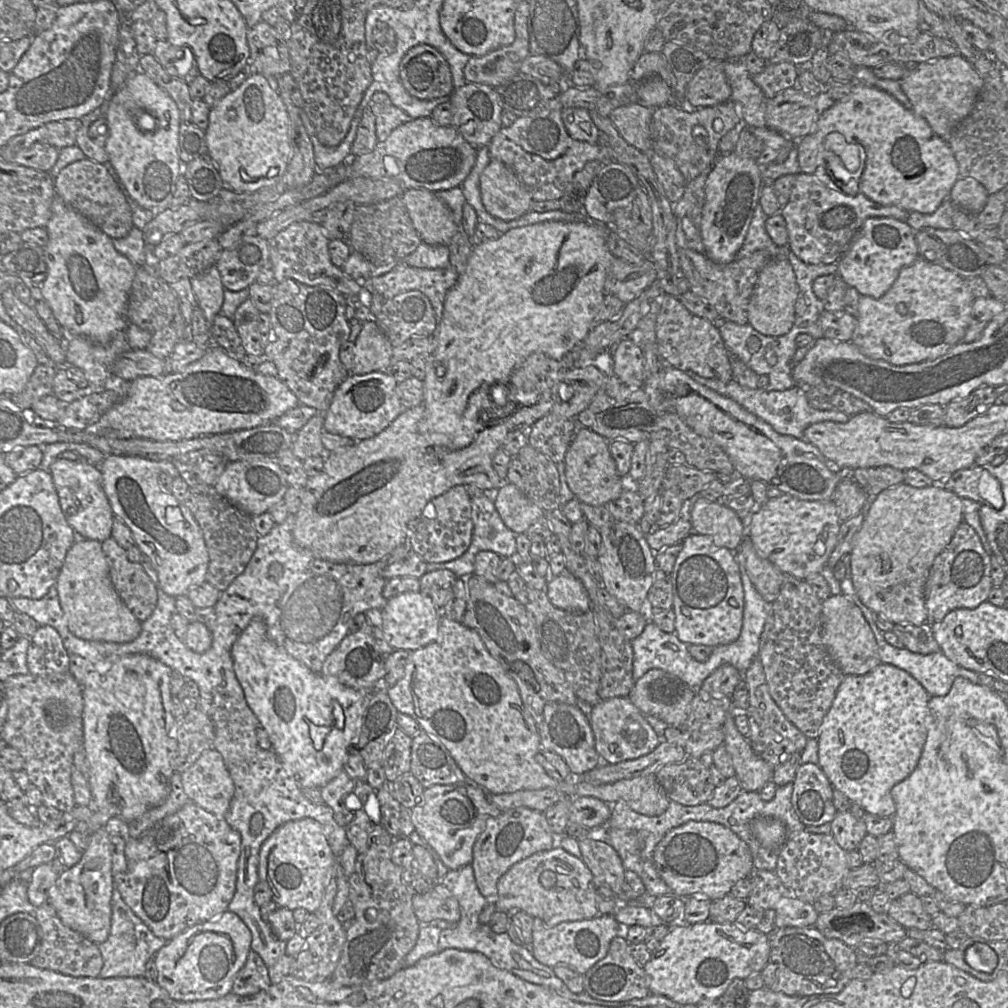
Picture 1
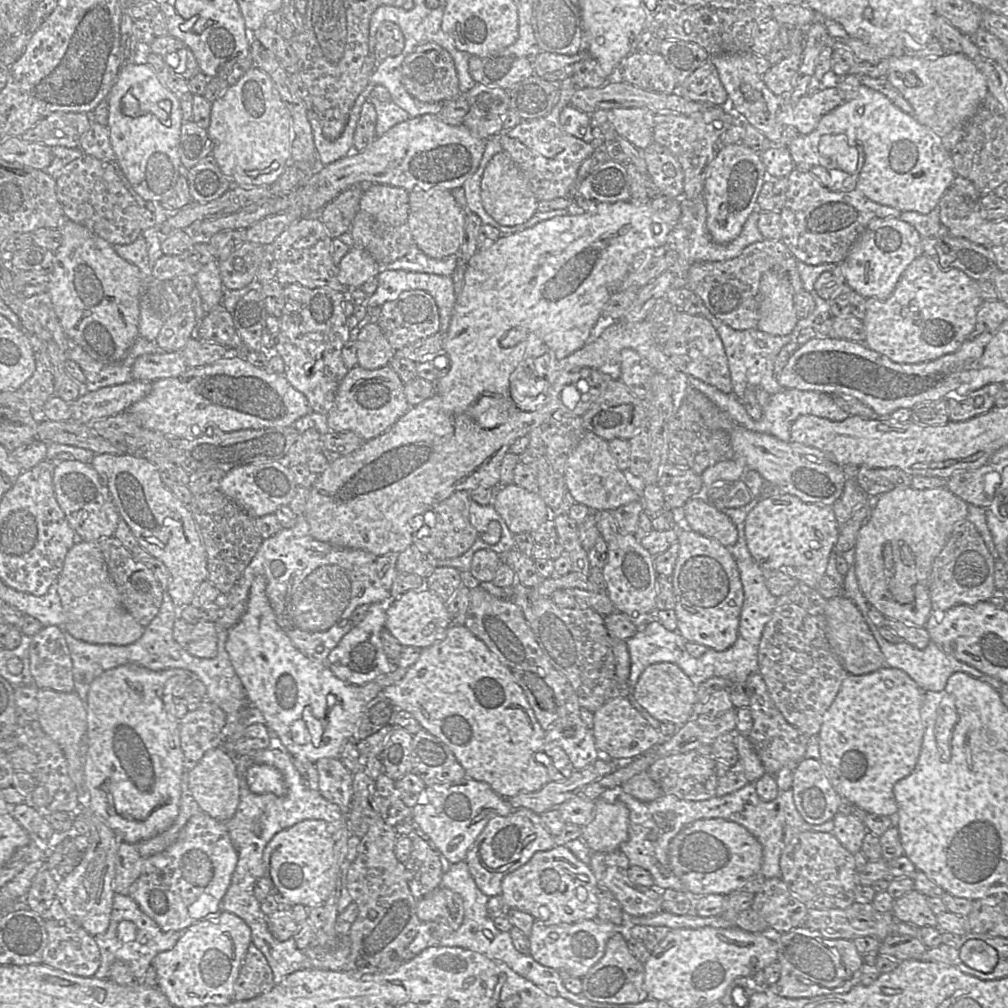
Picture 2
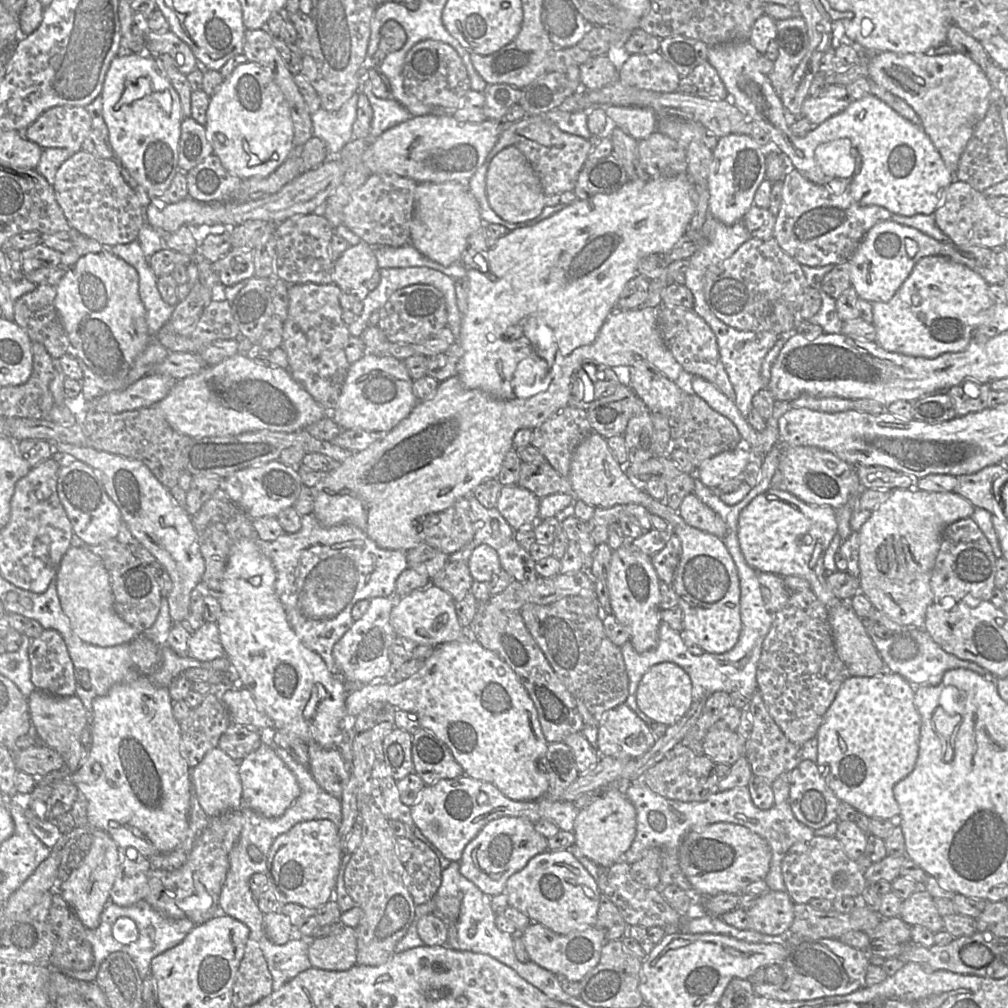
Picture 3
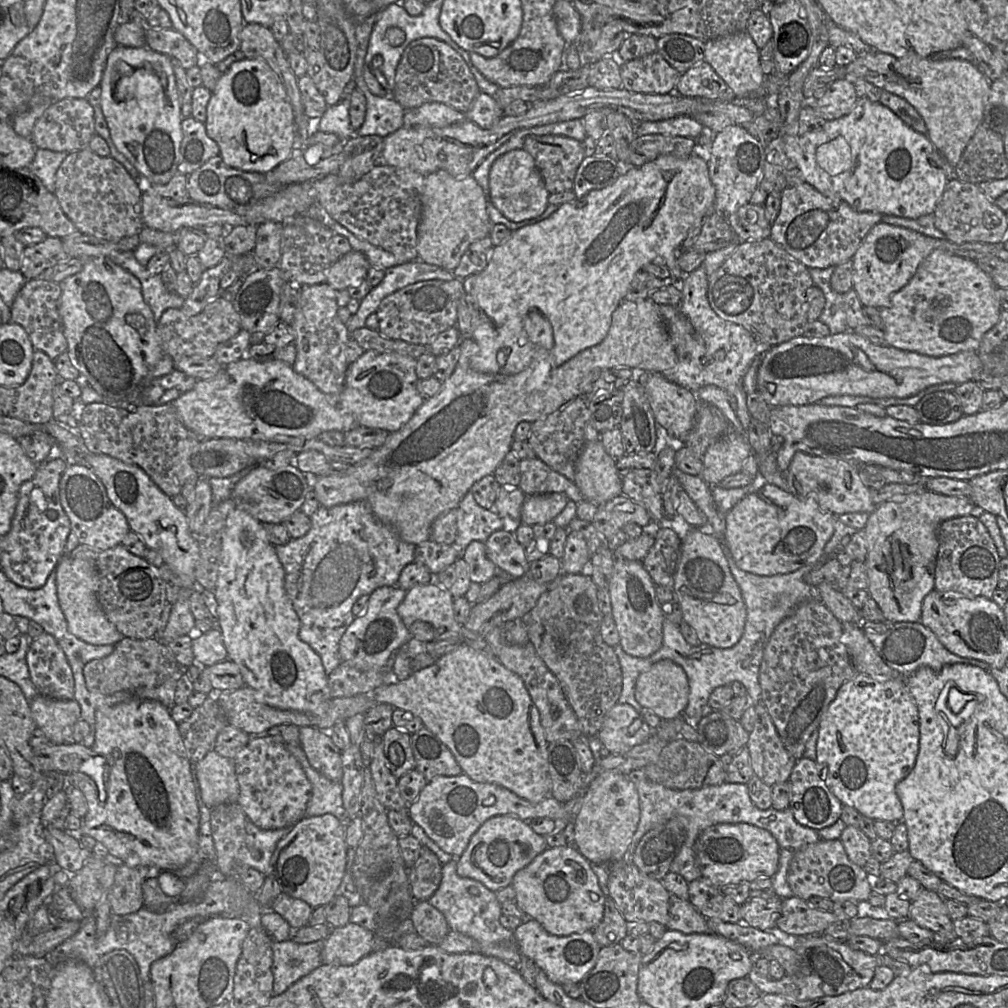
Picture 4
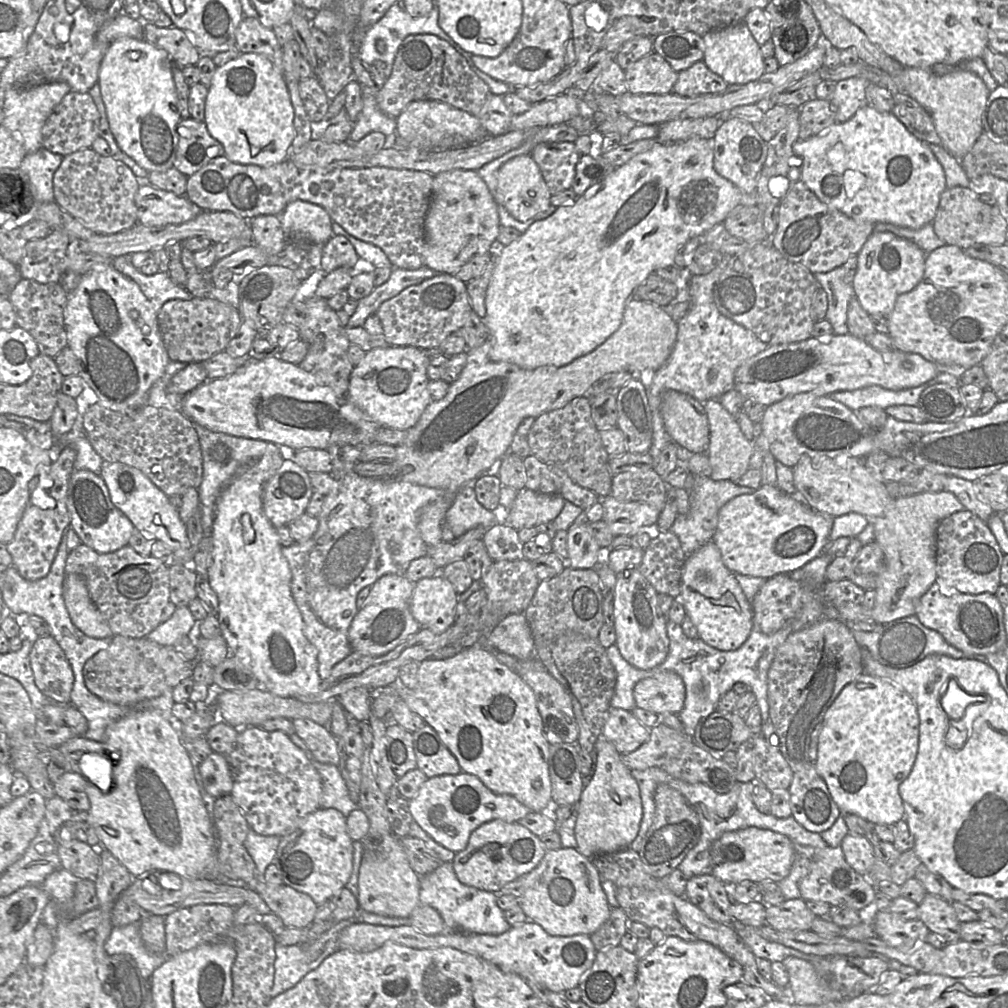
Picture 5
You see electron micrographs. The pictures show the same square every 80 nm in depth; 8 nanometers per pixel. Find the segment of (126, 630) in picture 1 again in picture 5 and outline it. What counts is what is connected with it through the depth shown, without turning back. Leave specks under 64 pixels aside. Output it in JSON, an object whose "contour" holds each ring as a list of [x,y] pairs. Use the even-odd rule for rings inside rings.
{"contour":[[[66,574],[63,598],[72,623],[91,638],[112,638],[113,633],[92,602],[81,575]]]}

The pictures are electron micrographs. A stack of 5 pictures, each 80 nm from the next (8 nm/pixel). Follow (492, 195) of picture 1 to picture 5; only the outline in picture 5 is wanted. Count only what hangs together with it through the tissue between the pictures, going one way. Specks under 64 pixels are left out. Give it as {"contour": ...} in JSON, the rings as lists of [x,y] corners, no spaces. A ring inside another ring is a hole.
{"contour":[[[518,155],[505,162],[497,172],[497,191],[502,195],[503,205],[518,221],[526,221],[544,212],[550,205],[550,193],[539,166],[531,155]]]}

